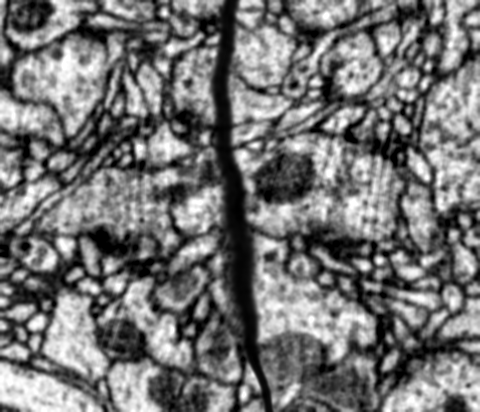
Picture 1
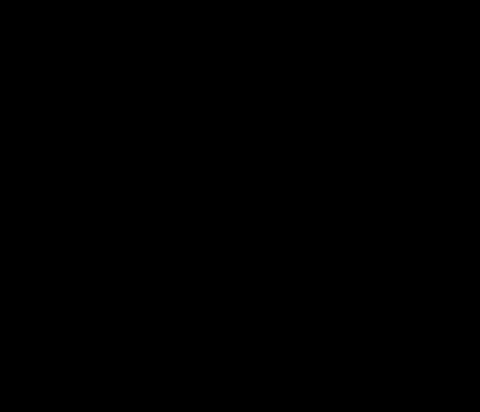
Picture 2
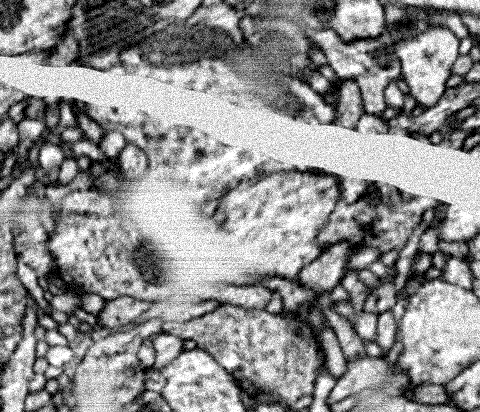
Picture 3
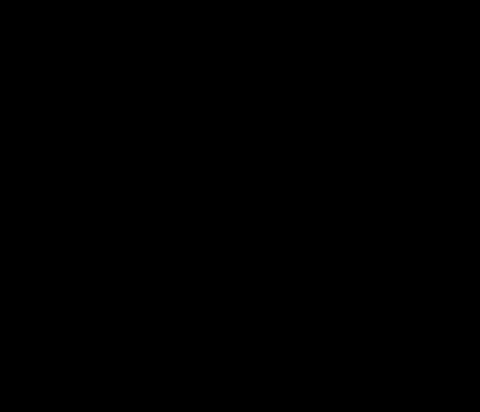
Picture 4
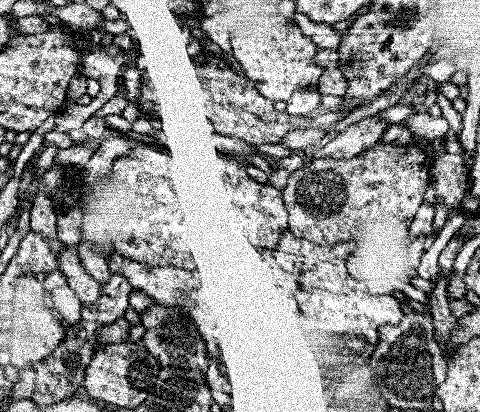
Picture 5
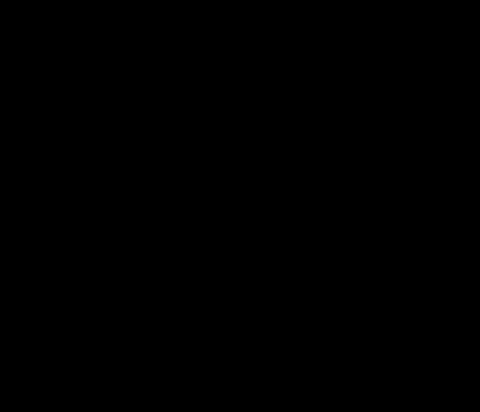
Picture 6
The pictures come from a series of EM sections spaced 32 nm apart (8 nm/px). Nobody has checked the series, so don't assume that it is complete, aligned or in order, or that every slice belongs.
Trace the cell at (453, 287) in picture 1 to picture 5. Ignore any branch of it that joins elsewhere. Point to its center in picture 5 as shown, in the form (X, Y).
(477, 282)

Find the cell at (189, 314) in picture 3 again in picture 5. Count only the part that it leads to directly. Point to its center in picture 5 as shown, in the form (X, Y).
(302, 139)

